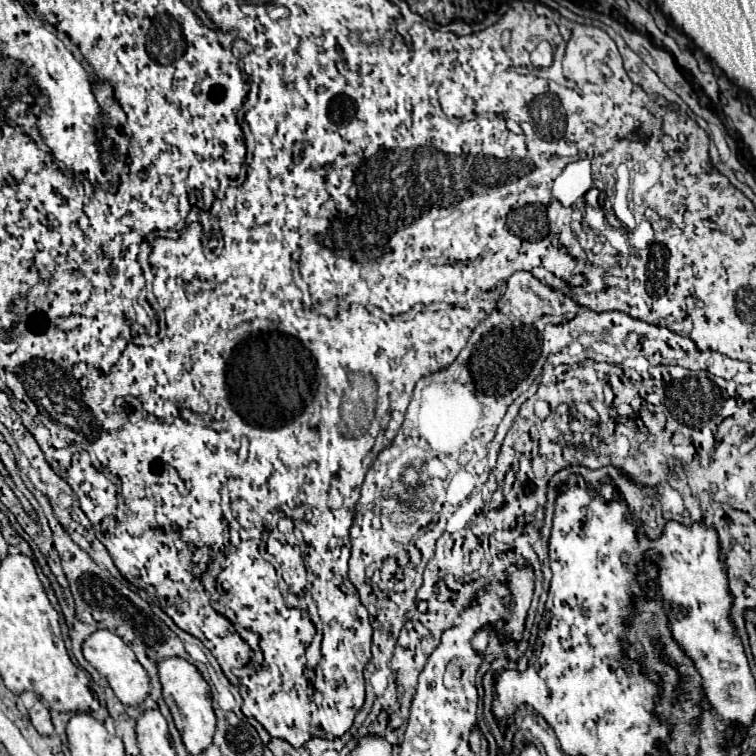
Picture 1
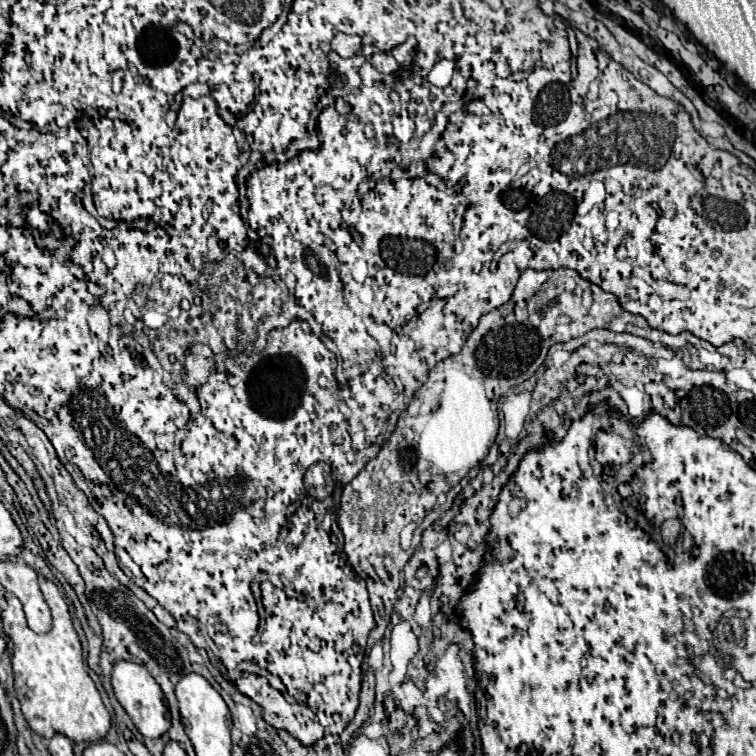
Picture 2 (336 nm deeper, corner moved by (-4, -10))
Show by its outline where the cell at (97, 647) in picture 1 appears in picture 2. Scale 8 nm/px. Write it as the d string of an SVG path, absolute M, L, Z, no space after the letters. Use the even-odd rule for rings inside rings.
M120 660L114 666L114 674L112 674L112 686L114 686L114 694L118 698L118 702L122 704L122 708L128 712L130 720L134 722L134 726L140 730L140 734L144 734L146 738L160 738L162 734L168 732L170 728L170 712L166 706L166 698L160 690L160 686L156 684L156 680L148 674L146 668L142 668L136 662L126 662Z

